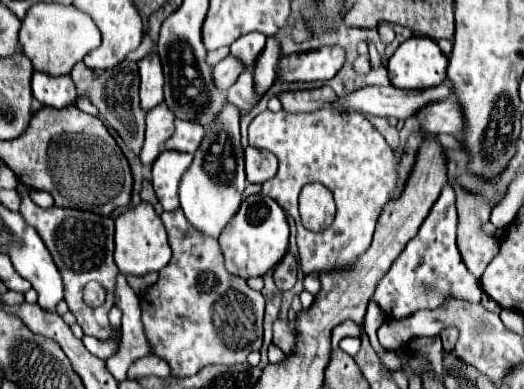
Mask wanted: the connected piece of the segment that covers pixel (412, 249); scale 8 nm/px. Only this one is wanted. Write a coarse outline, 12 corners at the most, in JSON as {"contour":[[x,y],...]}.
{"contour":[[444,185],[418,235],[378,283],[392,319],[448,295],[480,301],[456,247],[454,189]]}

